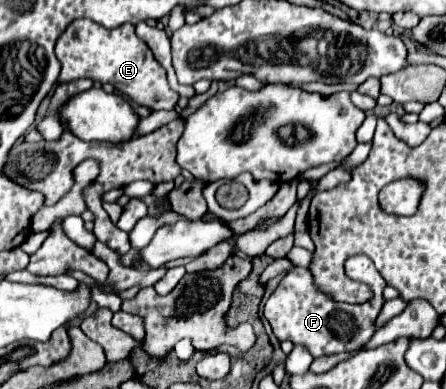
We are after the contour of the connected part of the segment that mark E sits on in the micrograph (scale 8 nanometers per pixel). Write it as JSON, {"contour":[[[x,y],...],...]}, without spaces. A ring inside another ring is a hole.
{"contour":[[[74,20],[66,32],[56,42],[56,56],[62,62],[62,72],[58,82],[70,82],[78,78],[102,80],[102,84],[112,84],[116,92],[124,94],[128,100],[158,110],[174,110],[178,104],[178,94],[168,88],[167,73],[154,58],[152,50],[142,42],[132,24],[122,24],[118,28],[102,28],[92,20]]]}

